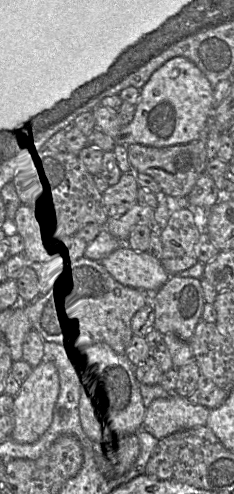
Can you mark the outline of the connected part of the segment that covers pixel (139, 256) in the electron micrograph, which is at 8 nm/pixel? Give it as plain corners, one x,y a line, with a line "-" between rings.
128,245
100,262
120,284
149,293
157,292
172,276
159,259
147,251
134,251

